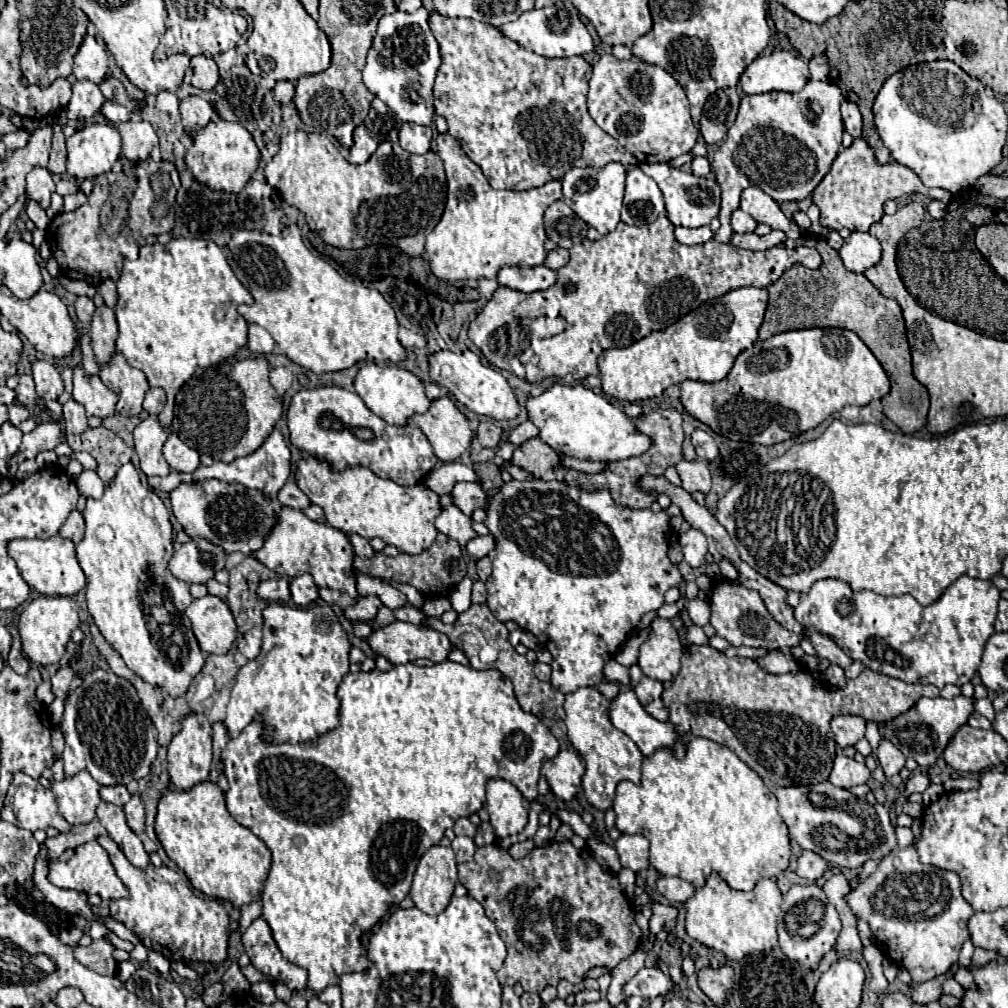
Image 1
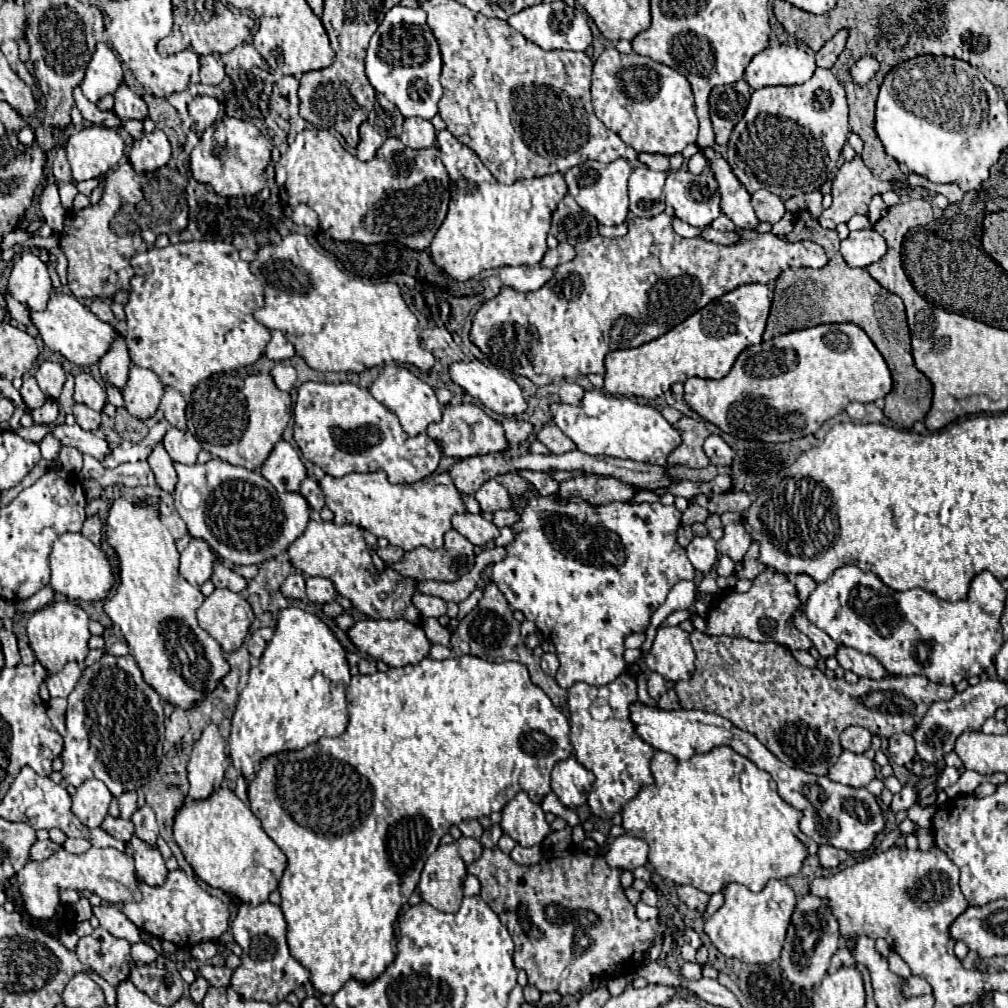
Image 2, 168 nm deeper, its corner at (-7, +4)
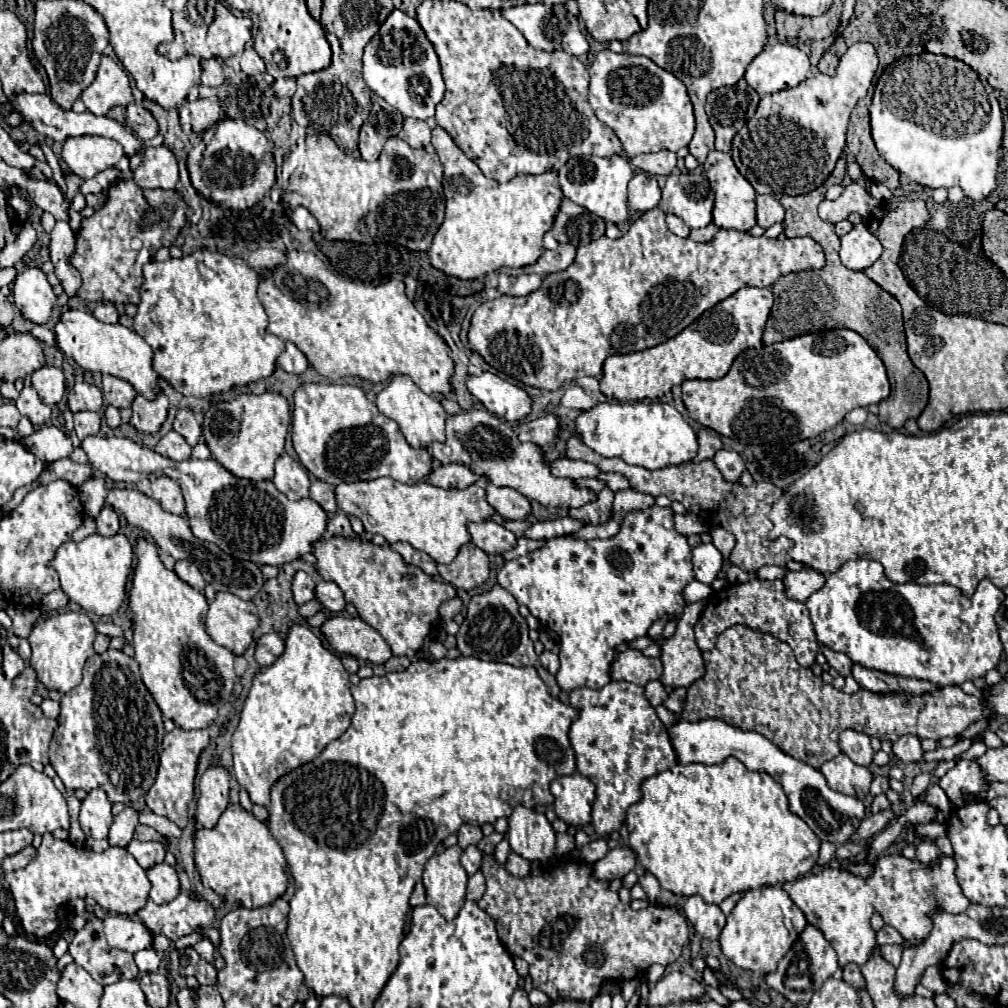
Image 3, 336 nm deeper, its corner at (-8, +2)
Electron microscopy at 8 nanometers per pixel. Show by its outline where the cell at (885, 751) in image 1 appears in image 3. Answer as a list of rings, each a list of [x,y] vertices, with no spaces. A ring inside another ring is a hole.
[[[900,736],[894,744],[894,754],[904,760],[904,762],[918,762],[922,760],[922,748],[920,748],[920,738],[918,736]]]

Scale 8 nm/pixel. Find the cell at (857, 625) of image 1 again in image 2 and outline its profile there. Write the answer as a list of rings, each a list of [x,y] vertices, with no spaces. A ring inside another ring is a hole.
[[[847,564],[837,568],[827,582],[821,582],[815,588],[805,604],[805,616],[811,624],[827,632],[835,644],[851,646],[863,654],[875,656],[893,676],[915,674],[931,678],[931,682],[959,684],[969,676],[983,674],[993,664],[995,654],[1001,650],[1003,634],[999,618],[1005,606],[1005,596],[1005,588],[999,584],[999,580],[995,580],[991,572],[981,572],[973,578],[967,600],[947,602],[923,588],[895,592],[885,586],[879,576],[865,572],[855,564]]]

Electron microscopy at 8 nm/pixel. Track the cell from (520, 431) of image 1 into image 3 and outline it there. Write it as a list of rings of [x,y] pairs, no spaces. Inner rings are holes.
[[[570,436],[566,442],[566,458],[570,460],[584,460],[590,464],[596,464],[600,472],[620,472],[630,480],[632,490],[650,494],[650,496],[666,496],[670,500],[678,500],[684,504],[684,508],[690,514],[698,514],[704,518],[704,522],[710,522],[714,526],[724,526],[736,536],[736,548],[730,554],[730,562],[742,568],[744,572],[756,572],[758,568],[766,564],[778,564],[784,566],[786,550],[792,548],[792,542],[788,538],[768,540],[768,530],[772,528],[768,520],[768,512],[772,504],[780,498],[780,488],[776,488],[770,482],[754,482],[752,486],[740,486],[734,482],[724,480],[720,470],[712,460],[702,460],[700,464],[678,464],[678,466],[666,466],[660,470],[646,470],[642,466],[630,466],[624,464],[620,458],[604,458],[596,452],[592,452],[588,446],[584,446],[576,436]]]

